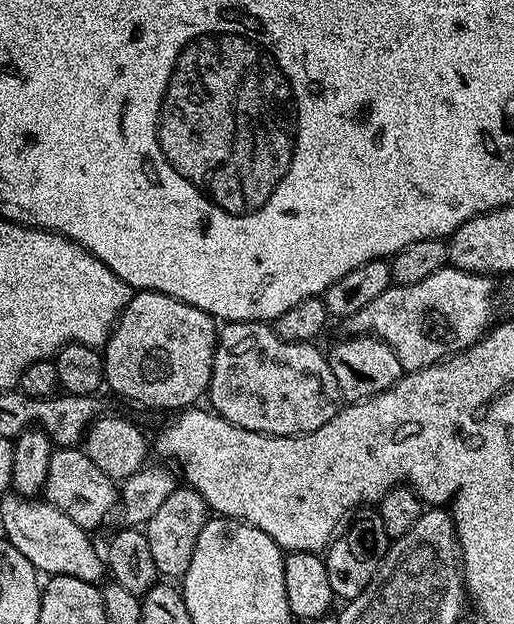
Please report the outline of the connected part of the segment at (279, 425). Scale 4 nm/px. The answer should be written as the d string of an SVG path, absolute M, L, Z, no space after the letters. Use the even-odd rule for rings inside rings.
M224 322L217 331L211 383L207 386L210 410L241 429L262 435L310 435L321 429L325 421L339 412L341 396L337 389L337 377L333 377L333 369L329 369L326 354L322 350L319 352L315 346L314 342L285 341L277 337L274 326L266 322Z

